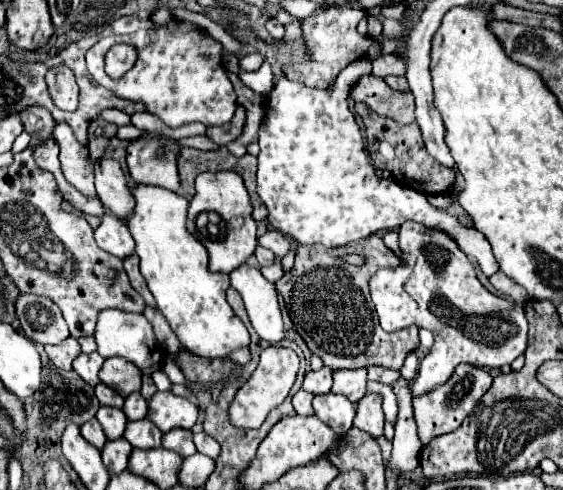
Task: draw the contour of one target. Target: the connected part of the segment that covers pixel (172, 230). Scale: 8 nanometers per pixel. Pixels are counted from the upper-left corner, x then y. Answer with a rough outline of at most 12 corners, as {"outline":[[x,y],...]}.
{"outline":[[136,186],[140,272],[182,348],[248,346],[186,198]]}

